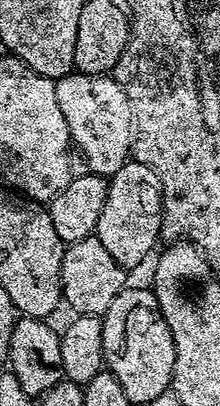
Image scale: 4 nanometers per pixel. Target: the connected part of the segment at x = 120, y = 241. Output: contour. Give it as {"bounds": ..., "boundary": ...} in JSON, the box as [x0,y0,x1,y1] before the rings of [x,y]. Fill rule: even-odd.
{"bounds":[94,159,164,270],"boundary":[[[129,159],[127,164],[108,180],[106,206],[98,217],[98,226],[94,235],[106,246],[110,258],[118,262],[125,270],[136,268],[148,255],[153,255],[152,247],[161,239],[160,223],[164,213],[164,199],[160,193],[158,174],[150,166]]]}

